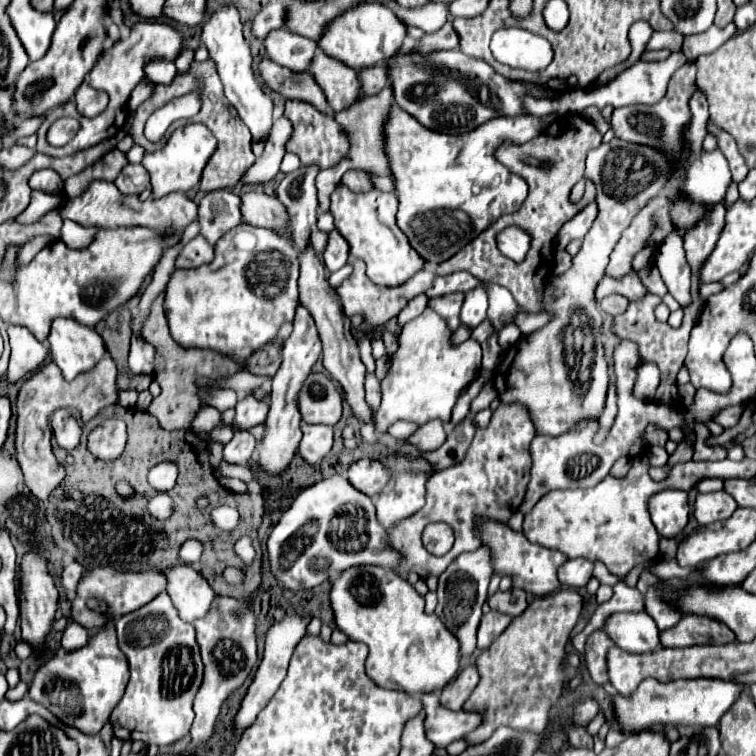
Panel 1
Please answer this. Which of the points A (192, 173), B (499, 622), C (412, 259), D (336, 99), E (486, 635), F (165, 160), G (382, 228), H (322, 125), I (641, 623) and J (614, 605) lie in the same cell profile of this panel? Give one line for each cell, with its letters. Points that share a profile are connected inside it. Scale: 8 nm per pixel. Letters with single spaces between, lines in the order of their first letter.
A F
B E
C G
D
H
I
J

